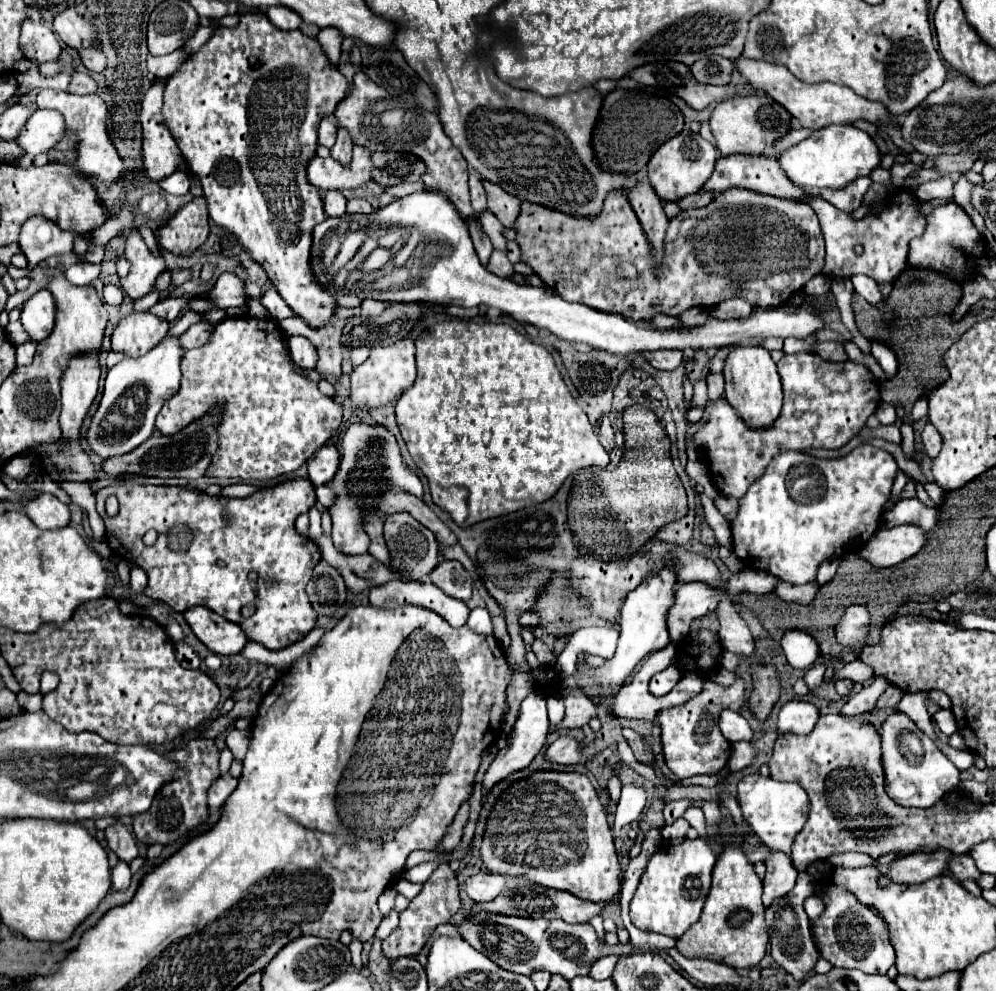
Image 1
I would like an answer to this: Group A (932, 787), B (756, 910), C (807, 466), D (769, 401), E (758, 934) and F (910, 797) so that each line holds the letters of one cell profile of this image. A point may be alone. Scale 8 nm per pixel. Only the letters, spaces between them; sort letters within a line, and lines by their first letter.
A F
B E
C
D

